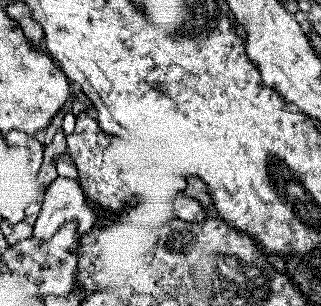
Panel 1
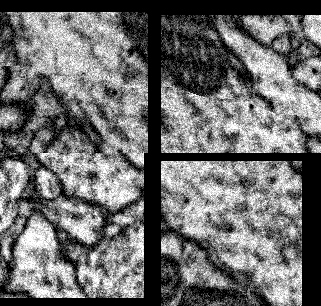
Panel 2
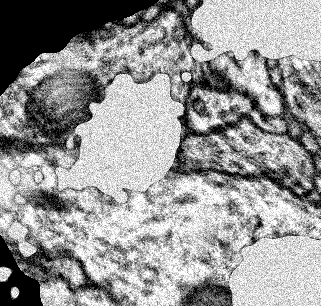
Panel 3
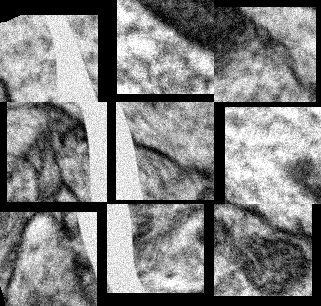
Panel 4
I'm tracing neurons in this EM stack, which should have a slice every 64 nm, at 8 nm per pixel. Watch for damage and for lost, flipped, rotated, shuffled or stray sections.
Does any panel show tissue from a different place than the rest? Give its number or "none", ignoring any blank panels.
none

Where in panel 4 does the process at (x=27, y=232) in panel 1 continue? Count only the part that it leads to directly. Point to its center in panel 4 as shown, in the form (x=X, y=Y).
(x=0, y=281)

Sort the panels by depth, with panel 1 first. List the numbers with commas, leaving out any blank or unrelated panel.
1, 4, 3, 2

